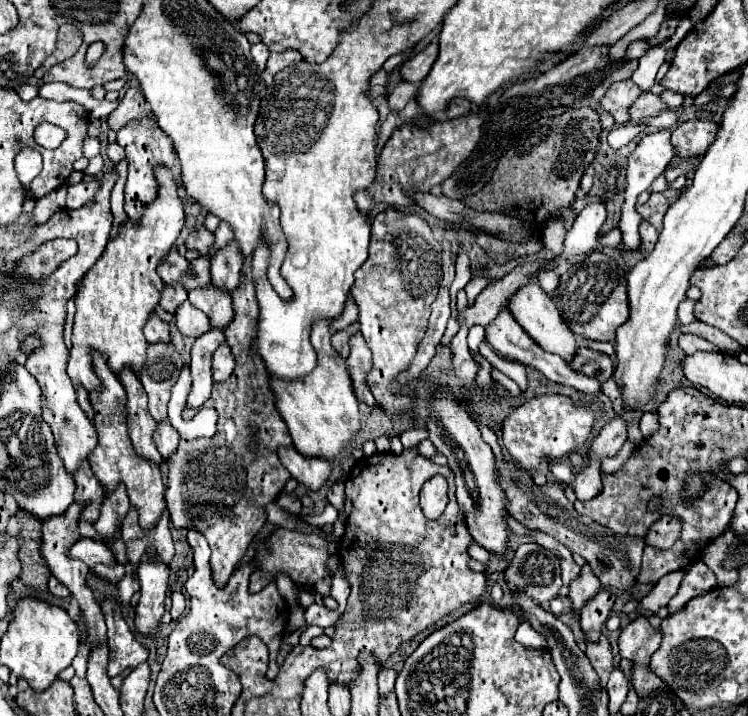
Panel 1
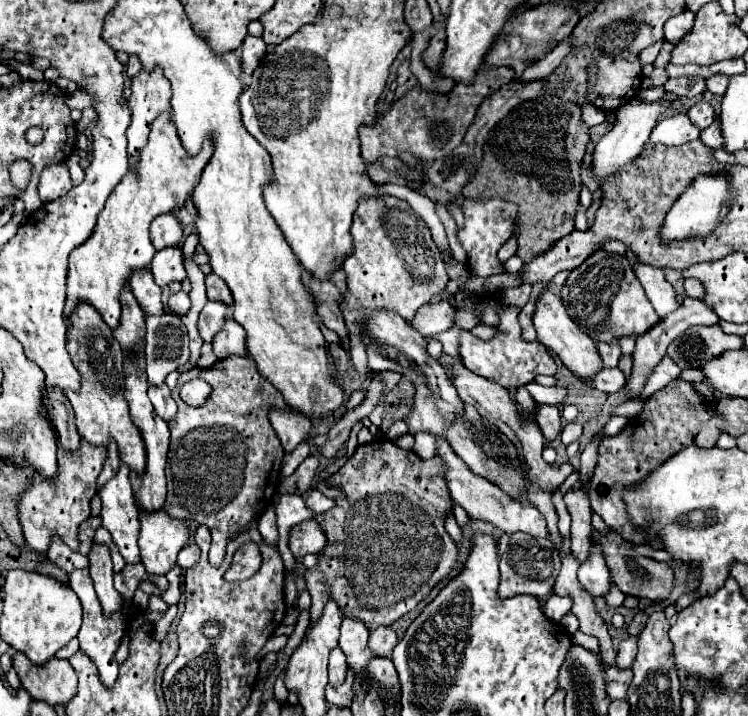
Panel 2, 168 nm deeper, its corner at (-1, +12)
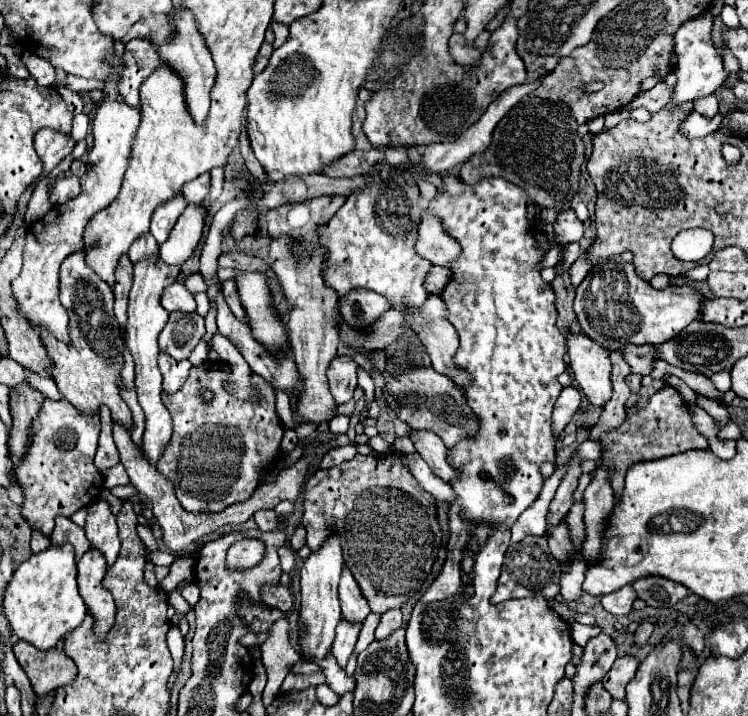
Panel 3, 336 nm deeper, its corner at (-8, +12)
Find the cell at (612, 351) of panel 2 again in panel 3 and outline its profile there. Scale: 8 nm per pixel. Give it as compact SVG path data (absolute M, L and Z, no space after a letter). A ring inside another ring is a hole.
M626 346L622 348L622 356L626 356L626 362L630 364L634 374L648 376L652 372L652 362L656 360L656 346Z

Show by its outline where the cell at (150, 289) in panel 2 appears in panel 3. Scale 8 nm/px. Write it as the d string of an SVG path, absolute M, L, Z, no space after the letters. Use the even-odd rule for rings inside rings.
M144 234L144 238L138 238L132 244L128 258L132 262L136 262L136 260L140 260L140 256L148 256L148 254L150 254L150 258L156 258L156 254L158 254L158 242L154 240L152 234Z

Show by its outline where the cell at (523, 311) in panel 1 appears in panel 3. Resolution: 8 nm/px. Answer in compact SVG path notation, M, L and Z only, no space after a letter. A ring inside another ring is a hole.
M570 332L570 336L566 336L566 346L574 380L582 386L582 392L586 394L590 404L602 408L612 396L612 364L608 350L598 346L588 336L576 332Z

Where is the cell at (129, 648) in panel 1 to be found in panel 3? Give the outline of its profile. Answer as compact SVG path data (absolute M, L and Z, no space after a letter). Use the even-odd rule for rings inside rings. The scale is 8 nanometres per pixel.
M96 500L94 504L88 506L88 516L86 516L86 536L92 542L94 548L100 548L106 556L108 564L114 564L118 550L120 550L120 540L118 540L118 526L116 526L116 516L110 510L110 504L106 500Z

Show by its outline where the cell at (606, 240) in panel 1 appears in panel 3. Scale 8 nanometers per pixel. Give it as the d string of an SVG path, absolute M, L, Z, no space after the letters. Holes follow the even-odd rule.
M566 210L558 214L558 220L554 224L554 240L558 246L566 246L570 242L578 242L584 234L582 222L576 218L574 210Z

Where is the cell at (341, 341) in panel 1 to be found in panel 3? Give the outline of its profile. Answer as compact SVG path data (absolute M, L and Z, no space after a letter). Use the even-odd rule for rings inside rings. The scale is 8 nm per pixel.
M336 356L328 366L328 386L338 404L348 402L356 390L358 364L350 356Z

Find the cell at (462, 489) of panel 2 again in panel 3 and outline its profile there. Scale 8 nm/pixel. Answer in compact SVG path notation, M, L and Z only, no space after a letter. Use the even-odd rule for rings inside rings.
M410 430L410 440L414 442L416 452L424 458L424 462L432 468L432 472L442 478L444 482L450 482L454 478L454 468L446 464L446 446L434 432L426 430Z

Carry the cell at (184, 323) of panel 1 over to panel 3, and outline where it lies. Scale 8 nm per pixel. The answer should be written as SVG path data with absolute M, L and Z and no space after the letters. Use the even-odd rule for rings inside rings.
M174 282L170 284L162 296L162 306L168 310L168 312L194 312L196 310L196 302L194 302L194 296L186 290L186 286L182 282Z

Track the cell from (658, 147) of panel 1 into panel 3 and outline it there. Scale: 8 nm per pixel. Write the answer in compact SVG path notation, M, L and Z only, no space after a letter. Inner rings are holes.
M692 112L692 114L684 120L684 124L682 124L682 132L686 132L686 136L690 136L690 138L708 136L710 132L718 130L722 118L724 118L722 114L716 114L716 116L712 116L712 118L704 118L704 116Z

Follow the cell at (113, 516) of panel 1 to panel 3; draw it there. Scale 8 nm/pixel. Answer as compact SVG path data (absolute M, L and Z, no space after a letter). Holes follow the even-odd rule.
M100 408L98 412L100 422L102 422L102 430L100 430L100 440L98 440L98 452L94 456L94 466L102 472L106 468L112 468L120 462L116 444L112 440L112 416L108 408Z

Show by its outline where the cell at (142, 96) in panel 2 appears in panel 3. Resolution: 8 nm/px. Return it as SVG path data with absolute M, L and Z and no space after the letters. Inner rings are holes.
M134 38L126 44L122 62L124 70L118 74L118 92L130 104L138 108L138 88L142 80L158 68L162 62L148 38Z

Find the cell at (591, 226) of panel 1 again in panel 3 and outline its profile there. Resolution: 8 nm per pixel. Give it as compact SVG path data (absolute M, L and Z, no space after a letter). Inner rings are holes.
M704 12L702 16L682 24L676 32L676 54L678 54L678 66L676 66L676 76L678 76L678 82L674 86L674 98L672 102L668 104L670 108L680 108L680 104L684 102L692 102L696 98L704 98L704 96L710 96L714 94L728 78L728 70L724 68L724 62L722 62L722 54L714 48L714 42L712 42L712 22L714 22L714 16L710 12Z

